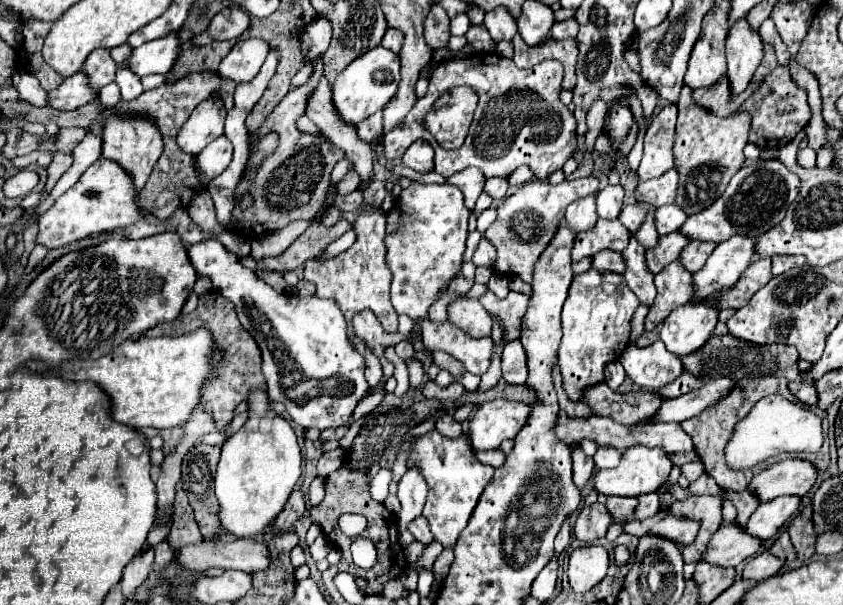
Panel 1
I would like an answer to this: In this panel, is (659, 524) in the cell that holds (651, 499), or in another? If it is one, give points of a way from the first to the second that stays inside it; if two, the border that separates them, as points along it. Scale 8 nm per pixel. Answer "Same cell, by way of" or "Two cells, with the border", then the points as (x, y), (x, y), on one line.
Two cells, with the border (634, 518), (638, 520), (645, 520), (647, 517), (653, 517), (653, 515), (656, 515), (660, 510), (664, 509)

